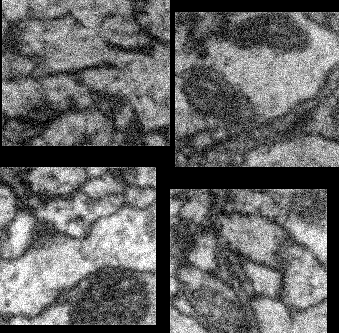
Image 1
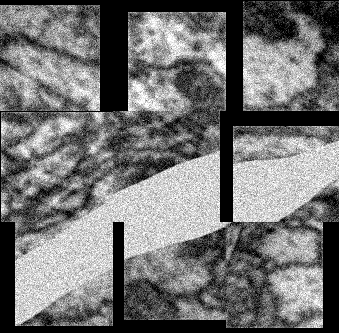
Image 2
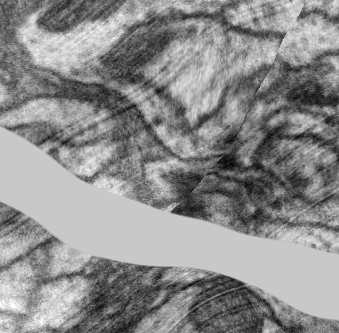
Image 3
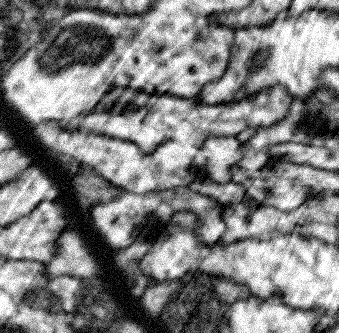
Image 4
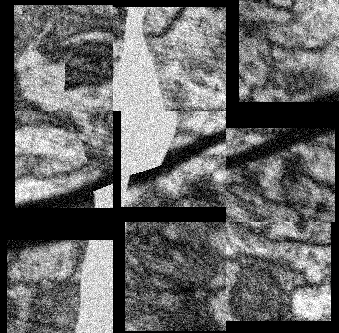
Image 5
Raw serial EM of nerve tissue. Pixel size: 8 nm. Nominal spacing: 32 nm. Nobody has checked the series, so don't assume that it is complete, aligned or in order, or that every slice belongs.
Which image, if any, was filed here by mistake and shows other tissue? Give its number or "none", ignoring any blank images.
none

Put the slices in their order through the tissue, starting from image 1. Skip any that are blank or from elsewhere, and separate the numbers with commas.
1, 2, 3, 4, 5

